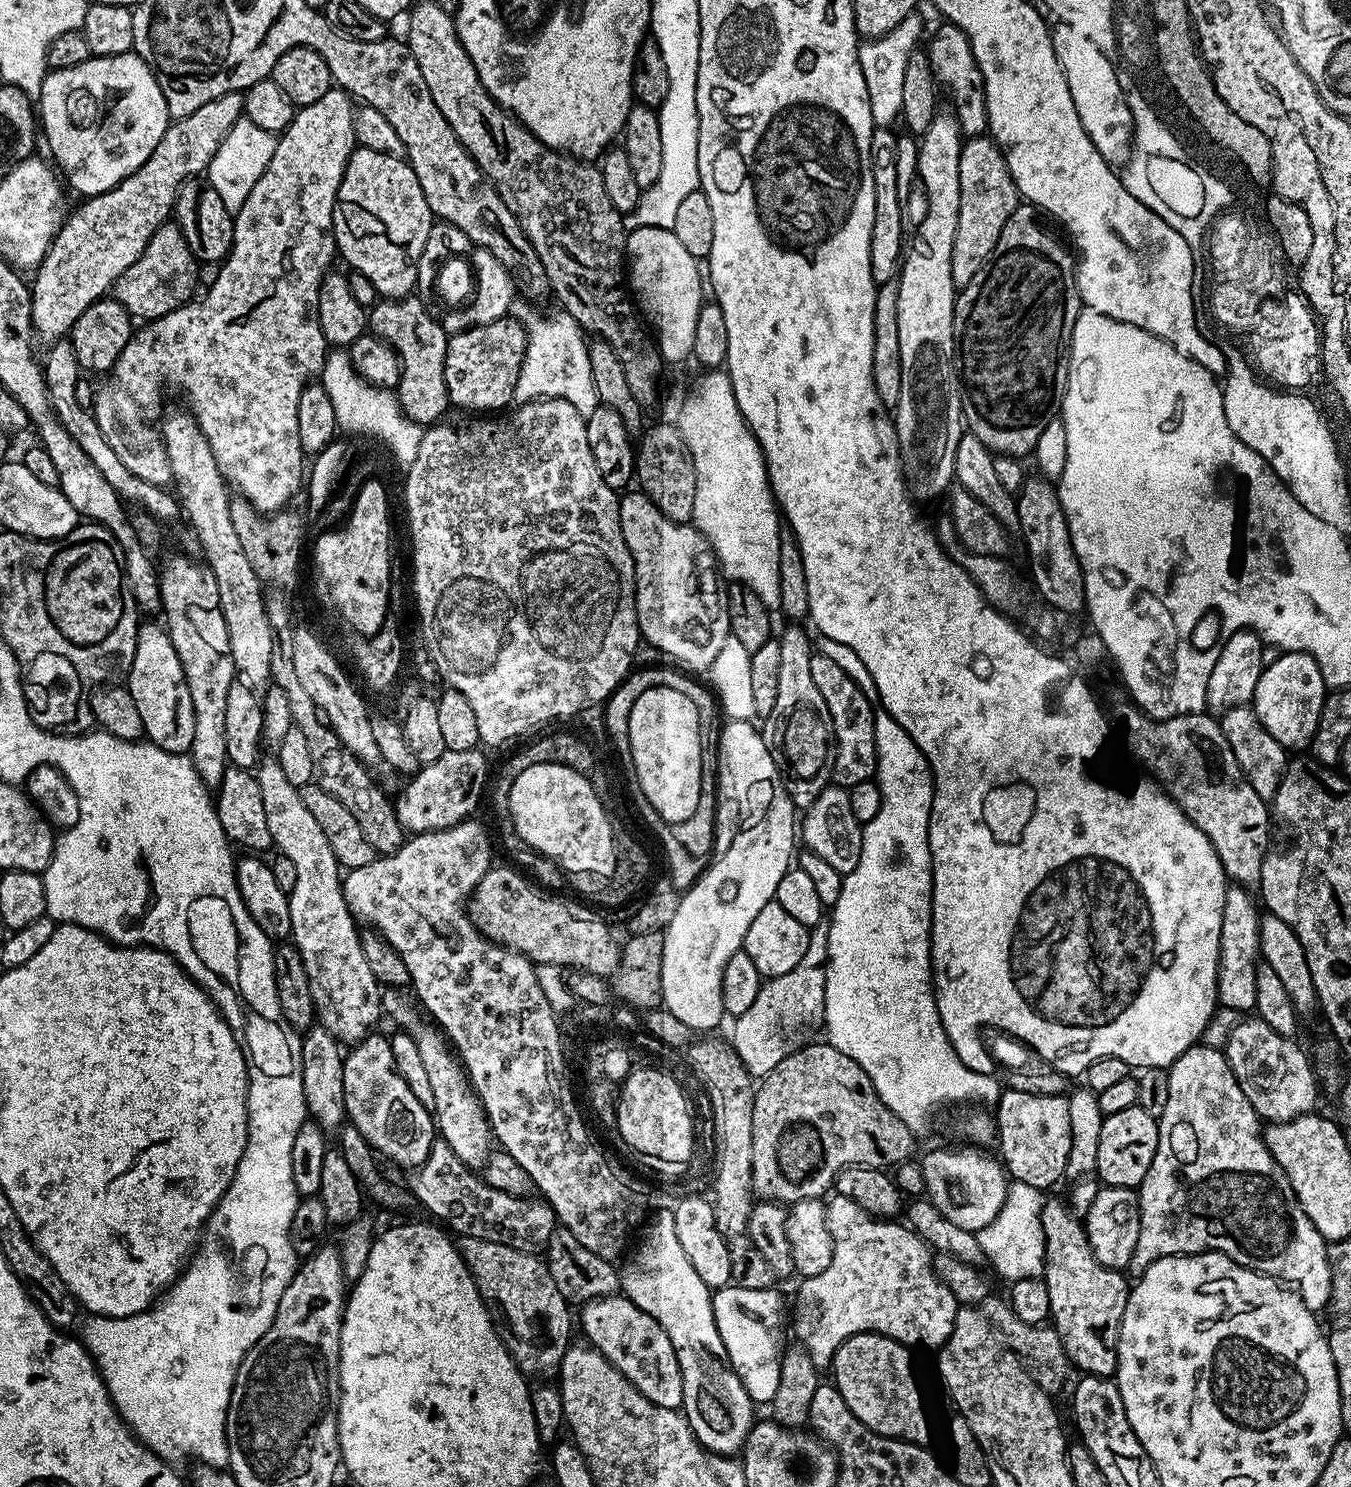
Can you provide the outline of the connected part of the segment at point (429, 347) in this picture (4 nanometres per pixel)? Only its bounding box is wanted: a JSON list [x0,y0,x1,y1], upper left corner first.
[367,298,450,426]

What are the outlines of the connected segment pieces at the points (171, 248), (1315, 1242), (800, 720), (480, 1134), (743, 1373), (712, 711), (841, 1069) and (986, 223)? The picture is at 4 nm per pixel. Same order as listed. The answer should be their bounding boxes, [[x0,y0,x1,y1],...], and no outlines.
[[114,222,198,322],[1126,1042,1332,1314],[762,626,836,810],[381,989,492,1168],[712,1285,782,1404],[604,668,722,814],[752,1042,914,1206],[950,135,1022,290]]

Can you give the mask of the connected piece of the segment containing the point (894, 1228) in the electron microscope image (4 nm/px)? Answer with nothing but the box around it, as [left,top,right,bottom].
[792,1195,958,1370]

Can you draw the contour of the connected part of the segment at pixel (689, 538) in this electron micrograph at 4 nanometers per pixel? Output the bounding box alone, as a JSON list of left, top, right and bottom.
[619,490,730,673]

